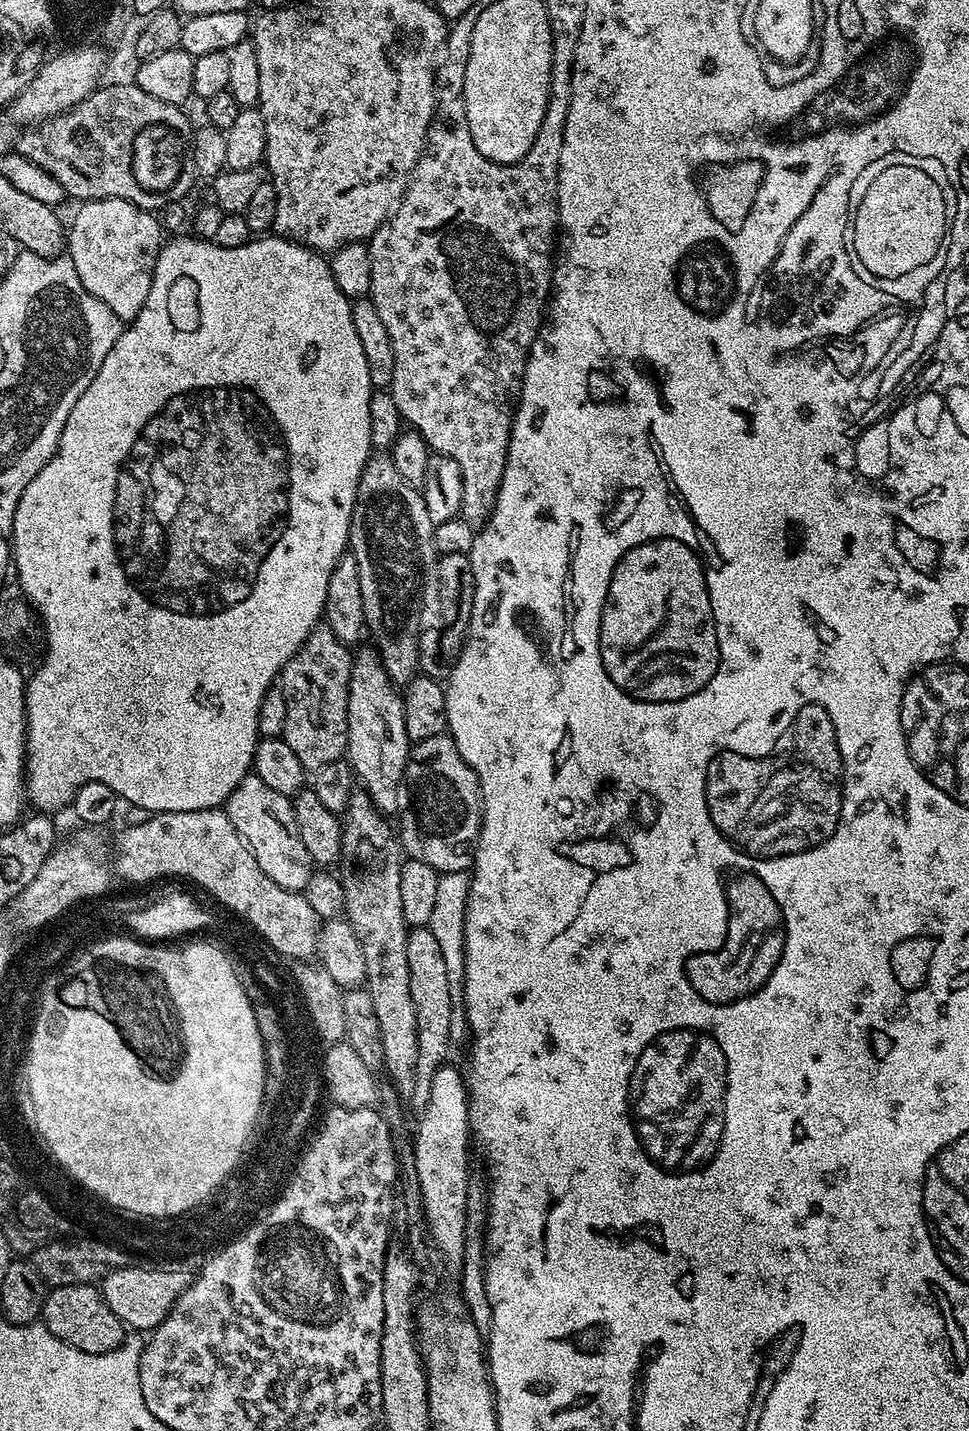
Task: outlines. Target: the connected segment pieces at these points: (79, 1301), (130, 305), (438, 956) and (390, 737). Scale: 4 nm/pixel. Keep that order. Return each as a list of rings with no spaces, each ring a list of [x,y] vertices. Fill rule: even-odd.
[[[71,1284],[52,1288],[44,1297],[42,1323],[62,1342],[82,1350],[86,1354],[113,1352],[119,1348],[126,1335],[126,1325],[106,1306],[104,1295],[96,1284]]]
[[[89,200],[81,203],[72,220],[72,228],[66,232],[66,254],[71,258],[74,270],[78,270],[78,278],[82,286],[98,302],[106,302],[114,314],[122,322],[131,322],[142,310],[146,302],[146,294],[150,294],[150,282],[154,278],[154,266],[162,256],[162,239],[160,240],[160,224],[147,208],[139,208],[125,200]]]
[[[413,927],[406,938],[407,961],[409,962],[410,997],[417,1012],[417,1064],[416,1081],[410,1101],[416,1110],[423,1110],[430,1098],[432,1075],[445,1063],[448,1048],[452,1044],[450,1036],[450,1014],[454,1002],[450,998],[450,977],[446,974],[446,961],[434,934],[425,927]]]
[[[361,647],[361,652],[357,651],[352,658],[346,759],[352,765],[359,787],[368,793],[376,810],[381,814],[389,814],[388,812],[395,813],[400,806],[410,741],[401,689],[392,683],[375,647],[367,647]]]

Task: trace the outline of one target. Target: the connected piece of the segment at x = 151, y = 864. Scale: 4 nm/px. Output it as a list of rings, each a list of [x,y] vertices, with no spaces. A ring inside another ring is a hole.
[[[207,808],[189,812],[158,812],[144,819],[148,820],[130,825],[121,834],[120,841],[114,844],[115,851],[116,848],[120,851],[120,857],[114,860],[114,868],[119,875],[121,872],[132,884],[148,884],[159,876],[185,876],[198,887],[205,888],[216,904],[225,900],[232,907],[240,909],[247,917],[251,929],[282,955],[290,956],[292,960],[308,960],[317,955],[322,920],[304,894],[286,890],[262,874],[262,866],[258,866],[254,854],[248,849],[248,843],[240,837],[238,830],[234,830],[227,811]]]

